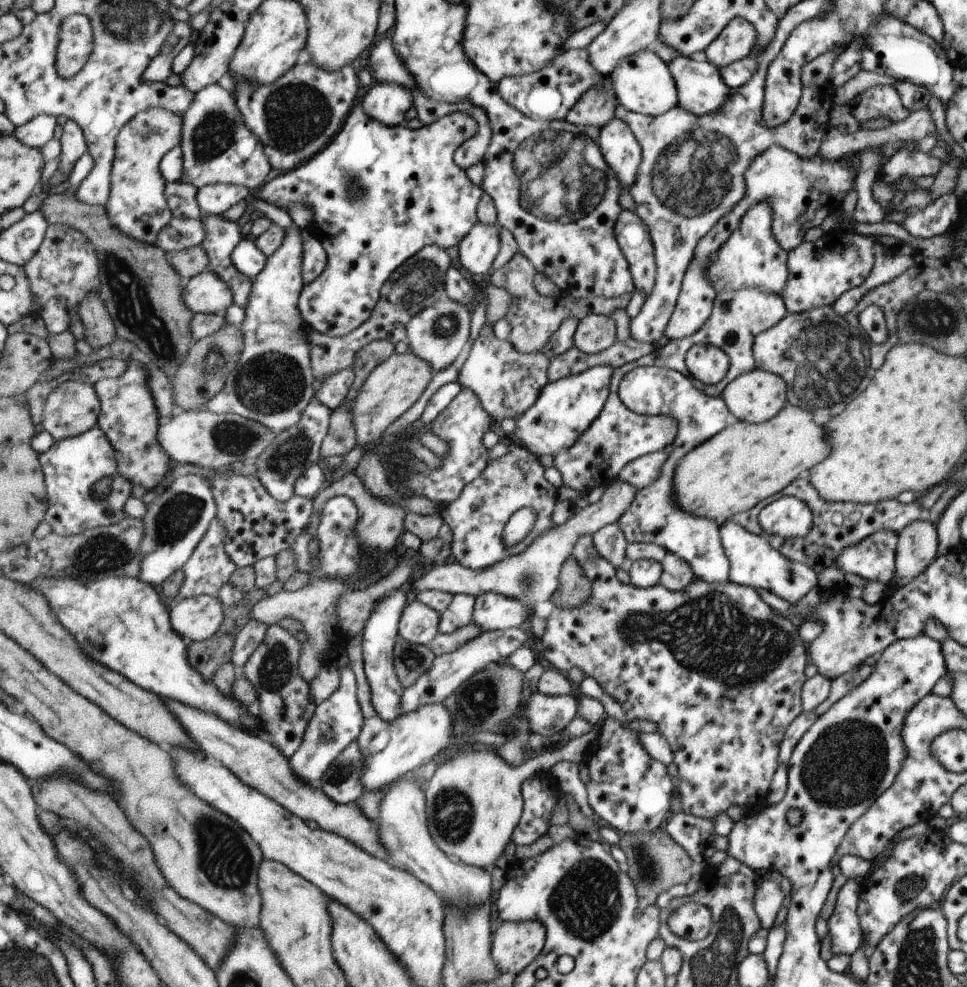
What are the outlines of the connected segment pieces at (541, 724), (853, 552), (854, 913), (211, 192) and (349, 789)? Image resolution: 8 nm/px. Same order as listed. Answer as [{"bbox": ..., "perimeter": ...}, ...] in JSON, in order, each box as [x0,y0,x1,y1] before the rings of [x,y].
[{"bbox":[520,692,578,742],"perimeter":[[[535,692],[520,710],[526,716],[530,733],[541,735],[546,742],[559,736],[565,726],[578,717],[574,694],[549,697]]]},{"bbox":[834,530,898,585],"perimeter":[[[876,530],[857,545],[844,549],[834,565],[839,571],[860,576],[865,582],[878,581],[889,585],[893,572],[891,552],[895,550],[895,540],[898,540],[895,532]]]},{"bbox":[826,879,863,956],"perimeter":[[[847,879],[845,884],[841,886],[839,892],[837,892],[836,908],[826,921],[833,954],[851,956],[857,952],[861,944],[861,934],[863,934],[863,932],[858,918],[858,906],[861,901],[861,894],[857,894],[857,892],[859,892],[859,890],[855,888],[855,881],[853,879]]]},{"bbox":[197,183,249,215],"perimeter":[[[216,183],[198,190],[197,203],[208,215],[222,215],[249,196],[245,186]]]},{"bbox":[320,742,364,805],"perimeter":[[[353,742],[331,766],[320,783],[320,787],[339,805],[355,803],[364,789],[359,781],[363,760],[358,742]]]}]

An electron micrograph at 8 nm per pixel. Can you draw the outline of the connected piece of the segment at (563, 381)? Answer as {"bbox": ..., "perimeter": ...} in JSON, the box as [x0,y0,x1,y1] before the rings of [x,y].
{"bbox":[513,365,613,457],"perimeter":[[[598,365],[577,375],[548,381],[539,398],[523,415],[515,419],[513,436],[535,457],[549,454],[553,457],[569,449],[591,422],[599,415],[608,396],[608,387],[613,368]]]}

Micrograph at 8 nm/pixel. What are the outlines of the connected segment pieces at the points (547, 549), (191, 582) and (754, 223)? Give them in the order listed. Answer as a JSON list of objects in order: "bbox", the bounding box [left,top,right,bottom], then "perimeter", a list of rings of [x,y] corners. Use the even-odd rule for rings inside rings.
[{"bbox":[411,482,635,609],"perimeter":[[[611,482],[605,487],[601,498],[583,509],[575,509],[561,526],[553,524],[546,532],[538,535],[521,553],[509,556],[483,569],[467,569],[456,561],[453,564],[437,563],[426,566],[411,588],[418,591],[435,590],[448,594],[465,594],[475,599],[484,593],[494,593],[518,601],[527,609],[535,609],[537,604],[549,601],[560,584],[563,562],[571,556],[576,541],[584,535],[593,535],[603,526],[617,522],[634,500],[635,489],[628,483]]]},{"bbox":[168,516,239,609],"perimeter":[[[216,516],[209,531],[205,534],[199,546],[197,546],[195,553],[187,564],[185,564],[183,570],[186,575],[186,582],[183,582],[182,590],[179,592],[178,597],[168,600],[170,609],[184,599],[201,597],[203,595],[215,597],[223,589],[223,586],[226,586],[239,567],[226,554],[225,542],[226,528],[222,526],[222,523],[218,522],[218,517]]]},{"bbox":[706,201,790,296],"perimeter":[[[760,201],[751,206],[741,218],[736,230],[721,244],[715,257],[706,270],[707,280],[713,291],[737,291],[755,288],[780,296],[786,286],[790,270],[787,267],[789,252],[782,250],[773,234],[773,212],[770,203]]]}]

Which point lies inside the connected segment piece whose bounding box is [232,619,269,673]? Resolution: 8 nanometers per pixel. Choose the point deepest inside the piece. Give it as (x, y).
(253, 635)

